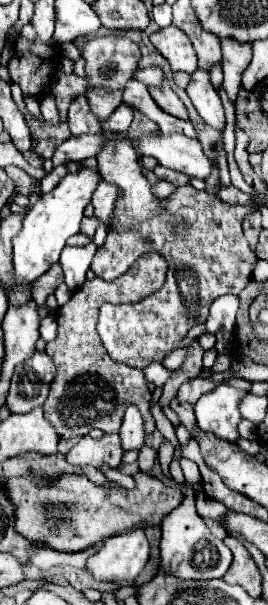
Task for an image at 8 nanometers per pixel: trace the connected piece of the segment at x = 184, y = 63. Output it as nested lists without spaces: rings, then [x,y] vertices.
[[[175,26],[161,28],[151,36],[151,42],[169,60],[173,72],[183,70],[183,72],[193,74],[197,70],[195,48],[183,30]]]

